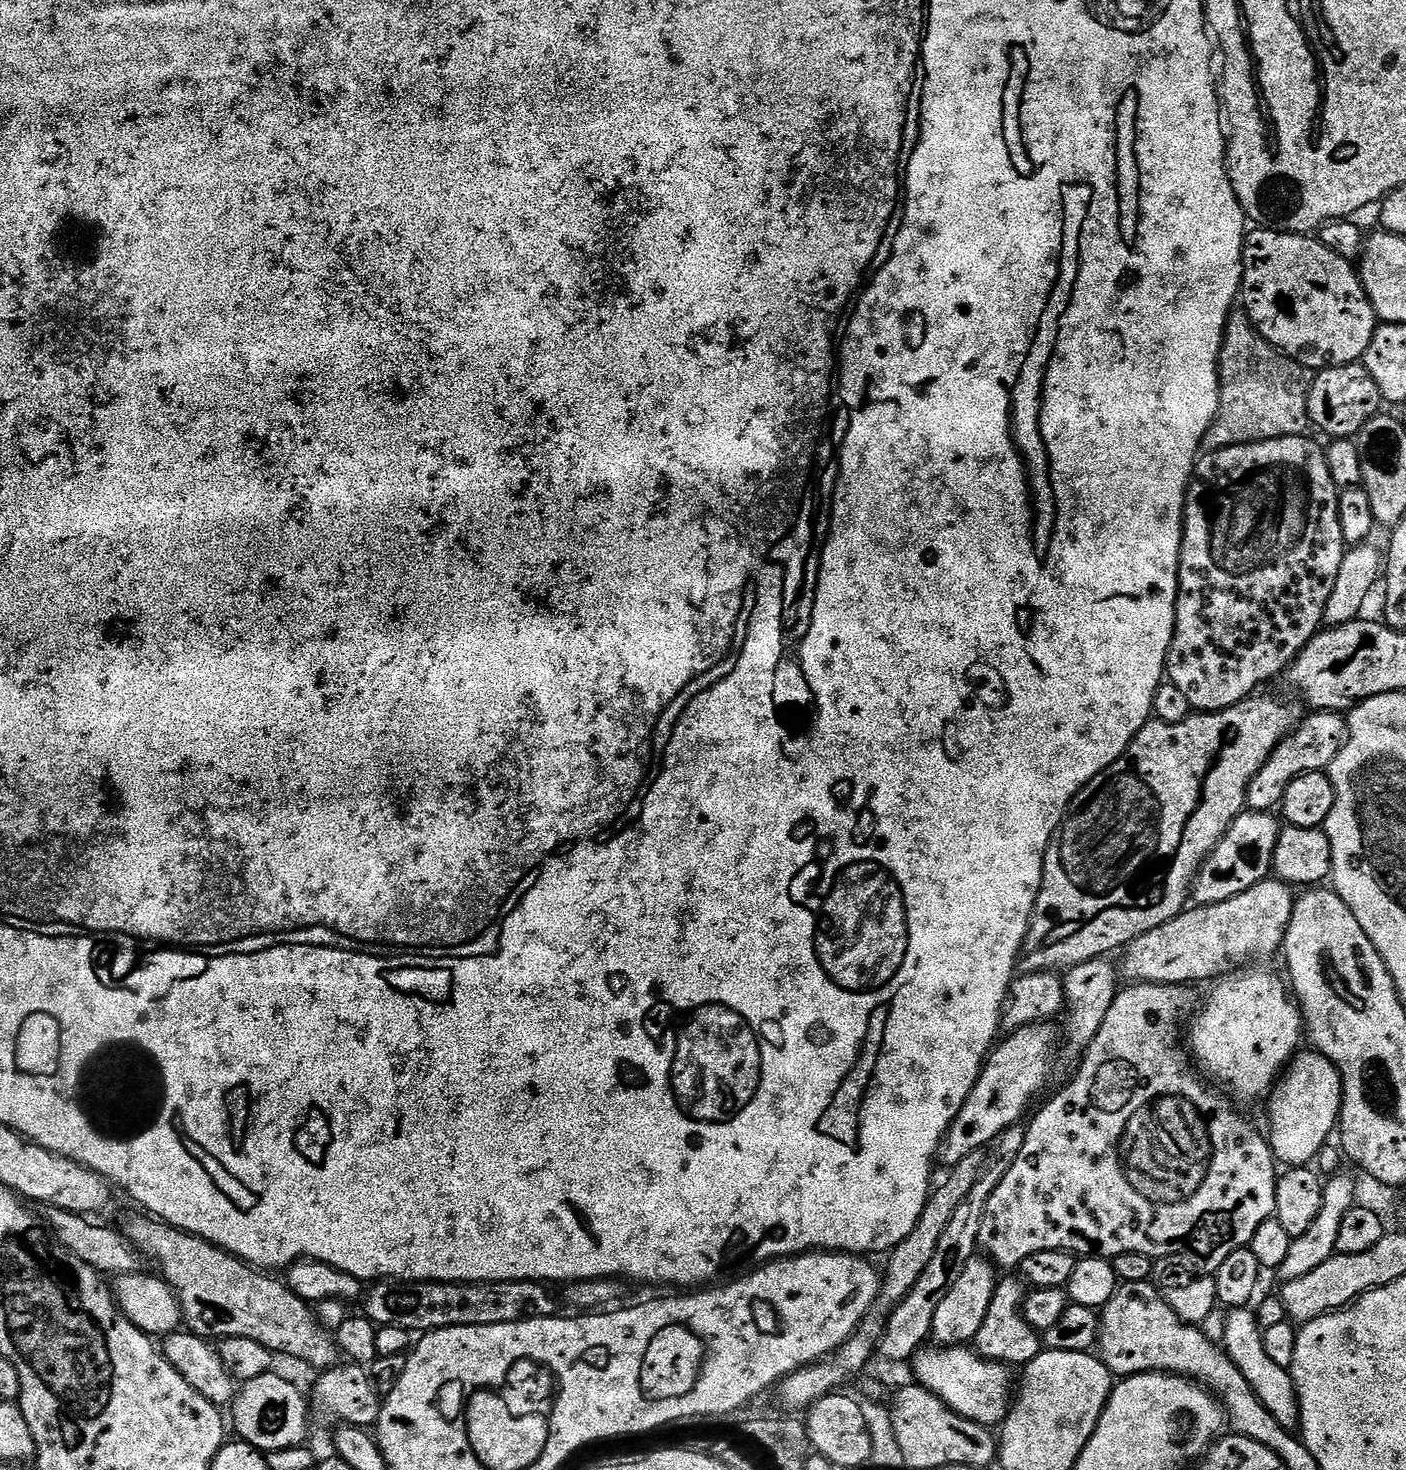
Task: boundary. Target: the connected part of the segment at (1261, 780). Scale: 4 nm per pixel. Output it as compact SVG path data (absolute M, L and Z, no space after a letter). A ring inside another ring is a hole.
M1313 711L1312 716L1305 715L1296 725L1295 732L1287 740L1278 745L1270 754L1270 758L1254 774L1254 778L1248 787L1247 807L1254 812L1272 812L1279 809L1282 802L1282 794L1286 794L1286 786L1295 776L1301 776L1307 772L1323 772L1338 758L1338 750L1348 740L1348 721L1338 712Z

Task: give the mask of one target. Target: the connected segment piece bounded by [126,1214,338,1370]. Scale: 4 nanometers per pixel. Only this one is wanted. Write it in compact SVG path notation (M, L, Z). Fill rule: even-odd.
M139 1215L129 1222L126 1239L145 1261L153 1260L160 1267L159 1275L180 1303L187 1331L205 1338L250 1338L262 1342L273 1354L285 1352L315 1370L337 1367L338 1349L329 1329L312 1317L308 1301L295 1296L283 1279L271 1280L268 1277L271 1275L237 1260L199 1236Z

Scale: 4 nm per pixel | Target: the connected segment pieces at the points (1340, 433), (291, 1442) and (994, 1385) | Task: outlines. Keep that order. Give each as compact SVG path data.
M1360 362L1319 369L1312 380L1312 389L1308 392L1309 421L1315 427L1317 424L1328 435L1328 438L1337 440L1347 440L1359 436L1362 428L1366 426L1366 422L1370 422L1370 418L1381 415L1382 408L1380 407L1382 407L1382 401L1378 382L1374 382L1374 378L1370 378L1370 374L1364 369L1363 363Z
M270 1371L264 1376L259 1376L253 1380L243 1381L242 1387L237 1391L231 1405L232 1420L230 1416L230 1424L236 1427L236 1432L241 1441L250 1446L254 1446L262 1453L277 1452L278 1450L286 1450L287 1448L299 1448L305 1443L304 1440L308 1436L308 1408L310 1412L310 1404L304 1396L291 1384L288 1380L276 1376L275 1371Z
M928 1346L916 1353L910 1367L915 1383L935 1394L950 1410L979 1424L1003 1425L1014 1396L1014 1380L1007 1367L993 1360L983 1360L971 1347L941 1348Z

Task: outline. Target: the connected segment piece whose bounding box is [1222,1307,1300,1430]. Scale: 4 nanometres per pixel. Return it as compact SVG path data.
M1251 1307L1234 1308L1227 1313L1224 1320L1224 1353L1238 1366L1238 1374L1250 1382L1254 1394L1262 1402L1266 1410L1270 1410L1272 1417L1284 1428L1292 1430L1297 1427L1300 1418L1300 1403L1296 1397L1296 1387L1292 1381L1289 1369L1278 1366L1266 1355L1264 1345L1264 1329L1256 1320L1256 1313Z

